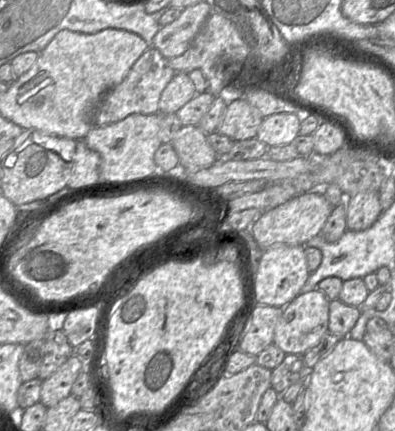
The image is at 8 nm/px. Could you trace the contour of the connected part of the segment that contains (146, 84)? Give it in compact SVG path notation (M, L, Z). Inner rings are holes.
M150 46L134 63L125 79L102 97L93 114L94 125L113 124L131 114L158 113L161 94L175 73L169 66L168 59L156 48Z

